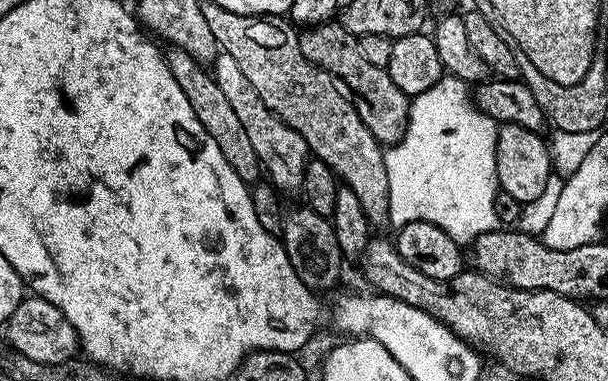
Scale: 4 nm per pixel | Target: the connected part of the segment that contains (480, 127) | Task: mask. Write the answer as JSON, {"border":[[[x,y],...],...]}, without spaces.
{"border":[[[445,76],[429,92],[421,92],[411,98],[411,111],[407,117],[407,127],[403,133],[401,141],[396,142],[394,146],[386,147],[384,153],[384,162],[386,171],[389,174],[389,210],[390,225],[398,228],[409,224],[410,222],[428,222],[437,224],[452,238],[454,242],[460,244],[474,243],[475,239],[480,238],[485,232],[493,232],[500,229],[500,223],[497,218],[497,212],[494,211],[495,196],[500,191],[499,177],[497,176],[497,136],[499,135],[499,126],[484,114],[478,105],[473,101],[472,91],[468,83],[462,82],[454,76]]]}

